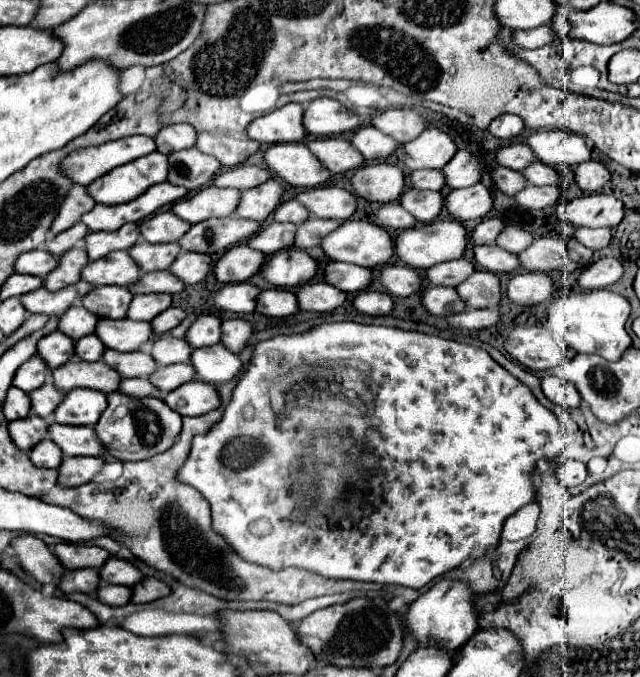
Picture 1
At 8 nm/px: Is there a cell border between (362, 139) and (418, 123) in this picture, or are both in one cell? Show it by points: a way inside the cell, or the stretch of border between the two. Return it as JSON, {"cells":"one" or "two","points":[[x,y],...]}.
{"cells":"two","points":[[370,123],[371,126],[379,129],[388,137],[392,137],[399,144]]}

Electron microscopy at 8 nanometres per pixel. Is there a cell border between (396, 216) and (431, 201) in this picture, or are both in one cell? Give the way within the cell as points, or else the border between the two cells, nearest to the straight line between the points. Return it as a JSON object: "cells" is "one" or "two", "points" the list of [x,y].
{"cells":"two","points":[[399,201],[400,205],[402,205],[402,207],[406,209],[408,213],[411,213],[416,218],[416,221],[418,223]]}

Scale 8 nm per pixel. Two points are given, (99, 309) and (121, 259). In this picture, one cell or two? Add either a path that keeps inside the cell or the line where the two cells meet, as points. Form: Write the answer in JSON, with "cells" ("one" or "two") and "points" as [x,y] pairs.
{"cells":"two","points":[[93,287],[106,285],[127,287]]}

